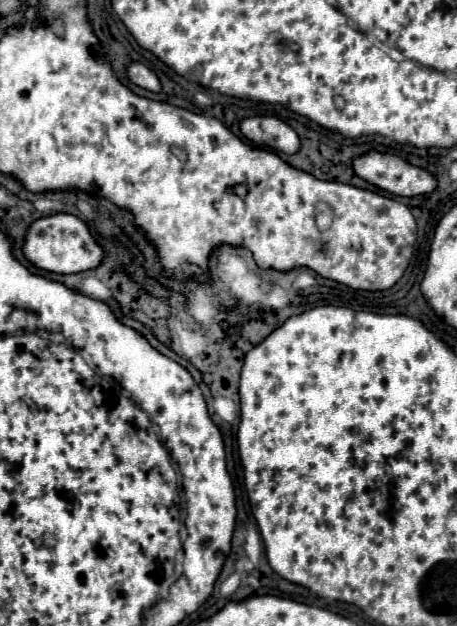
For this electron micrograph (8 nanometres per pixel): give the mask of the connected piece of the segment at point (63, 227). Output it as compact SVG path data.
M55 213L33 221L25 233L23 255L29 263L51 273L81 273L101 263L103 251L89 233L89 227L75 215Z

